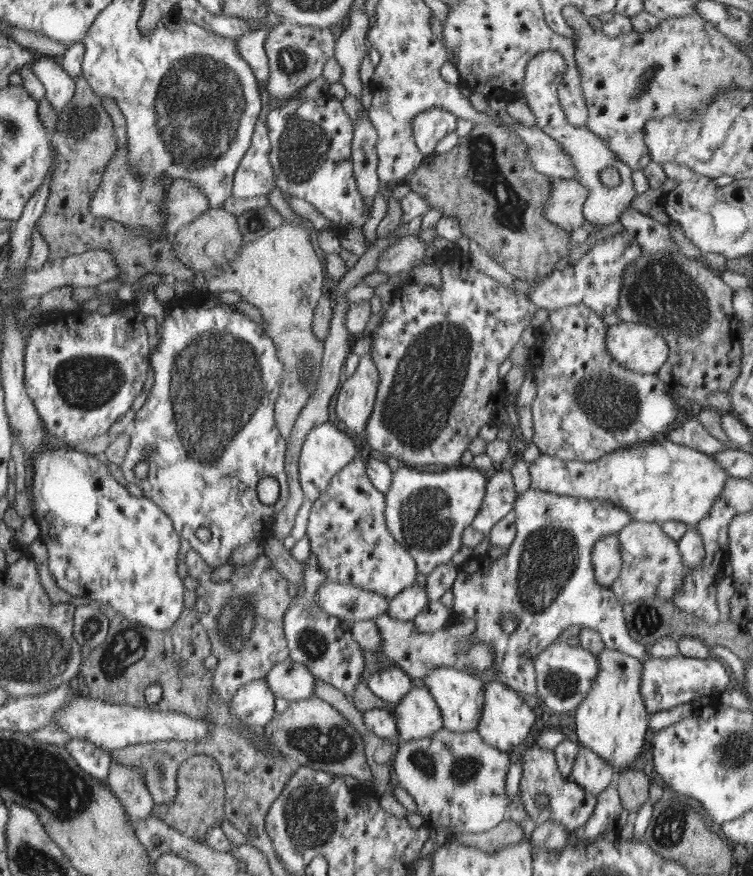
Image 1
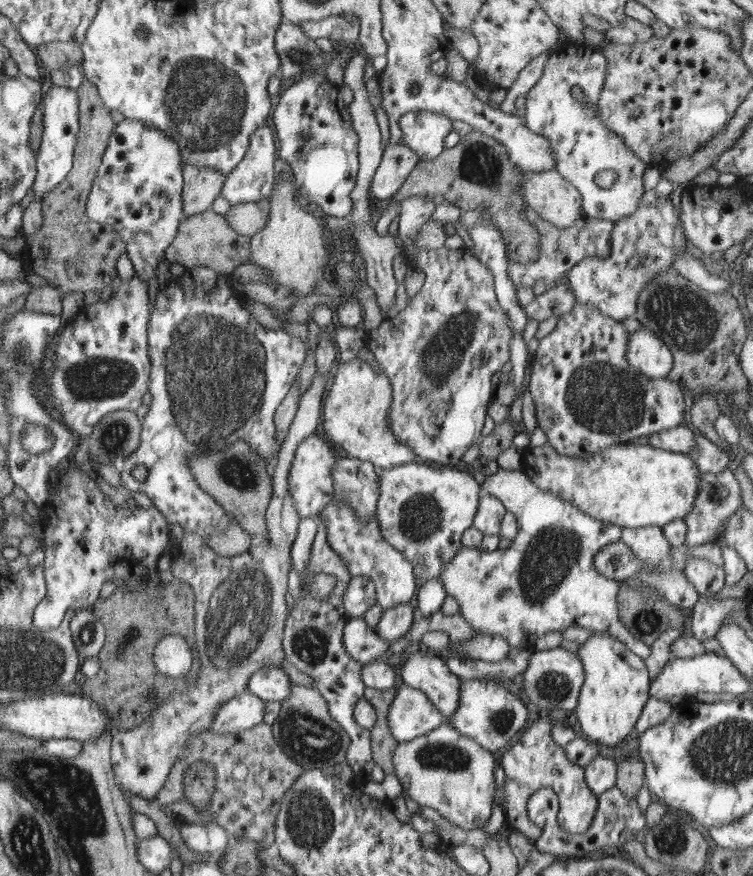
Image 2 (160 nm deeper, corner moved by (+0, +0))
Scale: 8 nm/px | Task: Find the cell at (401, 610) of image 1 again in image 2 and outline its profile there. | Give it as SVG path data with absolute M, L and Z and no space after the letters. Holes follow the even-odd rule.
M408 603L386 610L381 614L375 630L387 642L397 641L405 636L414 624L414 612Z

